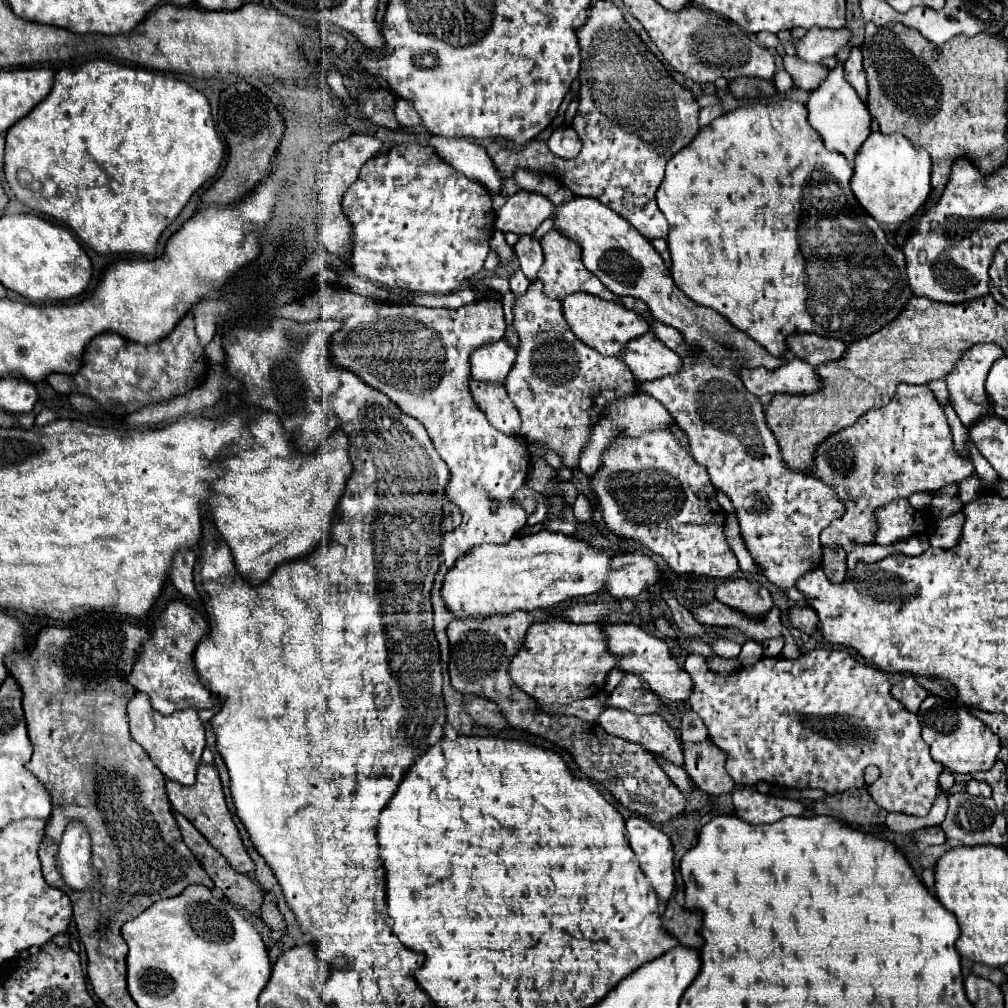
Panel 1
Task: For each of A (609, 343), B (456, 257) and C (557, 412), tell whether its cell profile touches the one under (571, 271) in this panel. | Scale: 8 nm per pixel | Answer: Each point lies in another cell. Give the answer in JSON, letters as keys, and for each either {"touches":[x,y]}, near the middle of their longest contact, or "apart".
{"A":{"touches":[590,293]},"B":"apart","C":{"touches":[545,292]}}

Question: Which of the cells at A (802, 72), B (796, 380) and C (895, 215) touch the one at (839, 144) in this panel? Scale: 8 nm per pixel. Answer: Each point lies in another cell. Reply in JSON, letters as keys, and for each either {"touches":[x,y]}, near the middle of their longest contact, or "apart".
{"A":{"touches":[821,82]},"B":"apart","C":{"touches":[860,145]}}

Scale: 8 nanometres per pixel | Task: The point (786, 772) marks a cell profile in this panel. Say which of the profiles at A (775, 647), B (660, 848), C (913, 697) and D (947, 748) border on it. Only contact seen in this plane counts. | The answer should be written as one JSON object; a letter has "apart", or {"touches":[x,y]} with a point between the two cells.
{"A":{"touches":[773,656]},"B":"apart","C":{"touches":[900,701]},"D":{"touches":[927,744]}}

